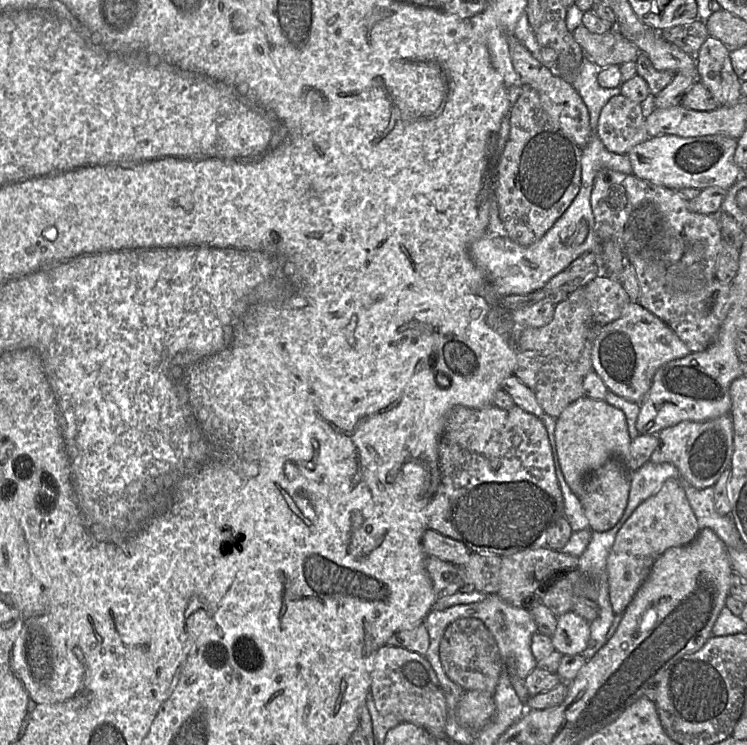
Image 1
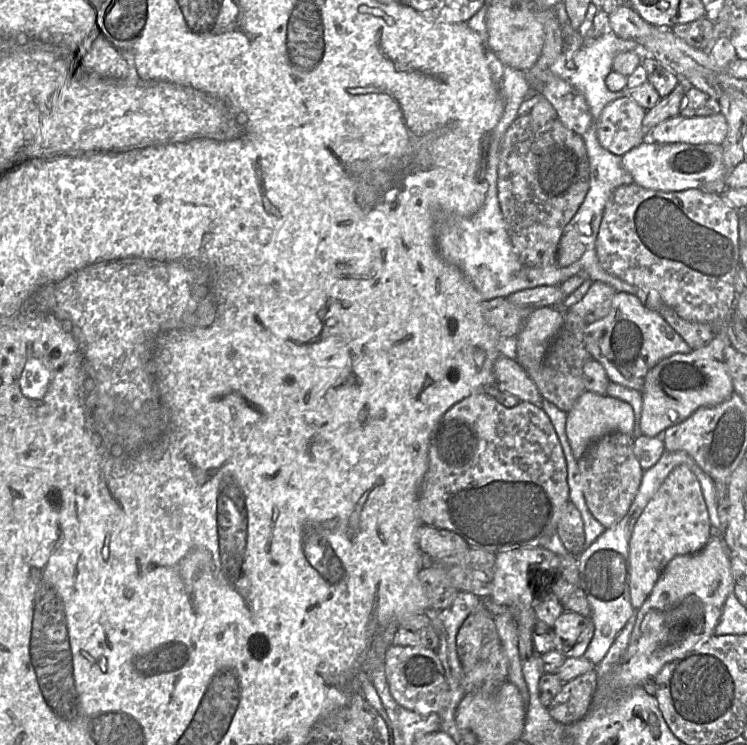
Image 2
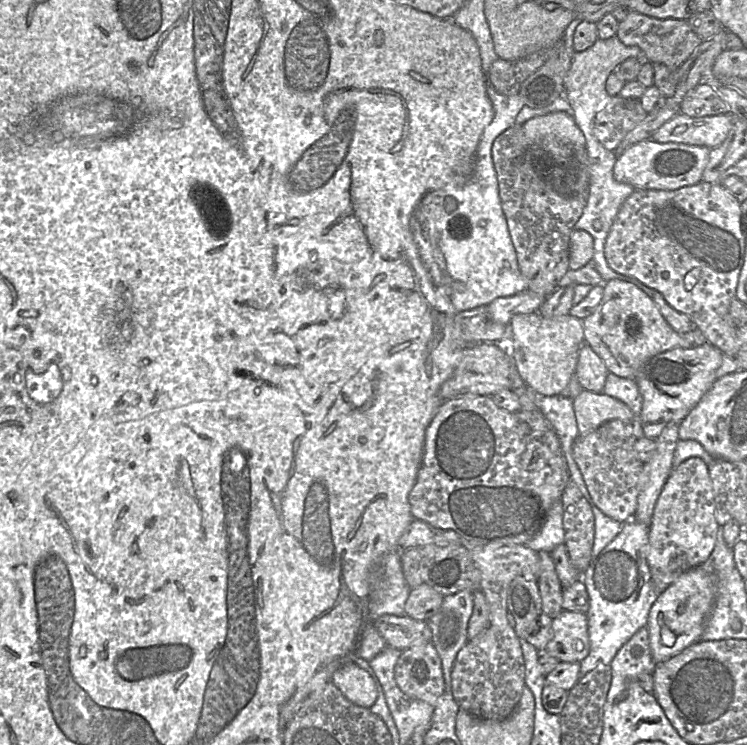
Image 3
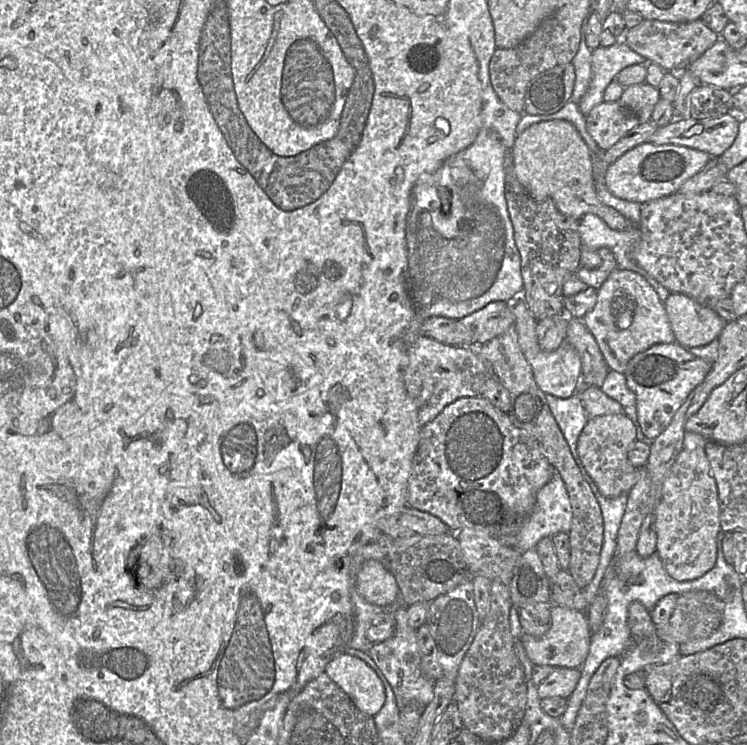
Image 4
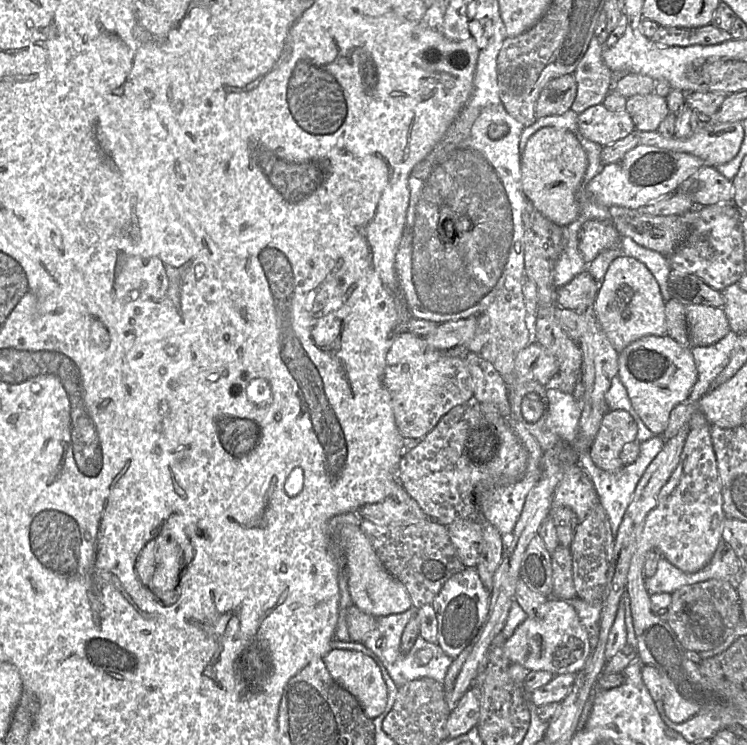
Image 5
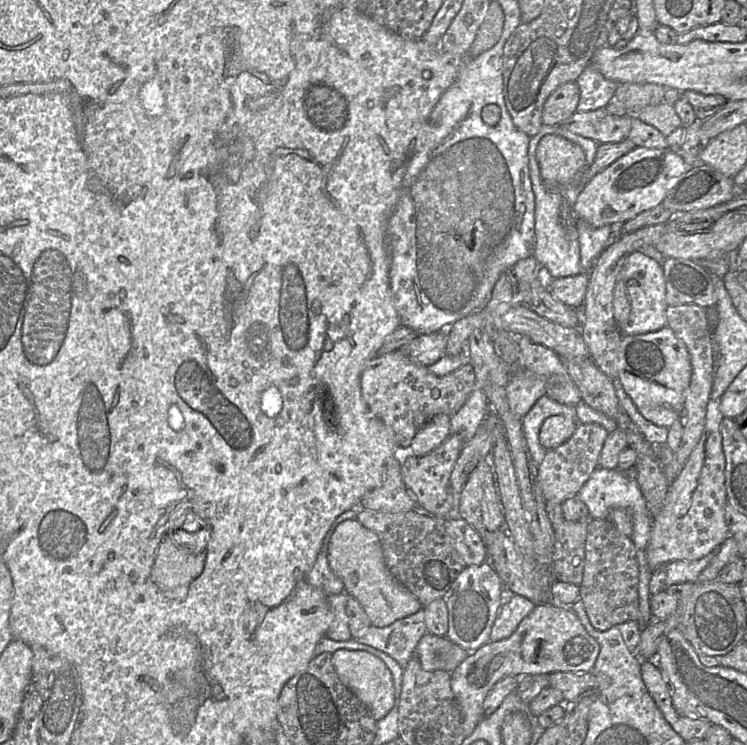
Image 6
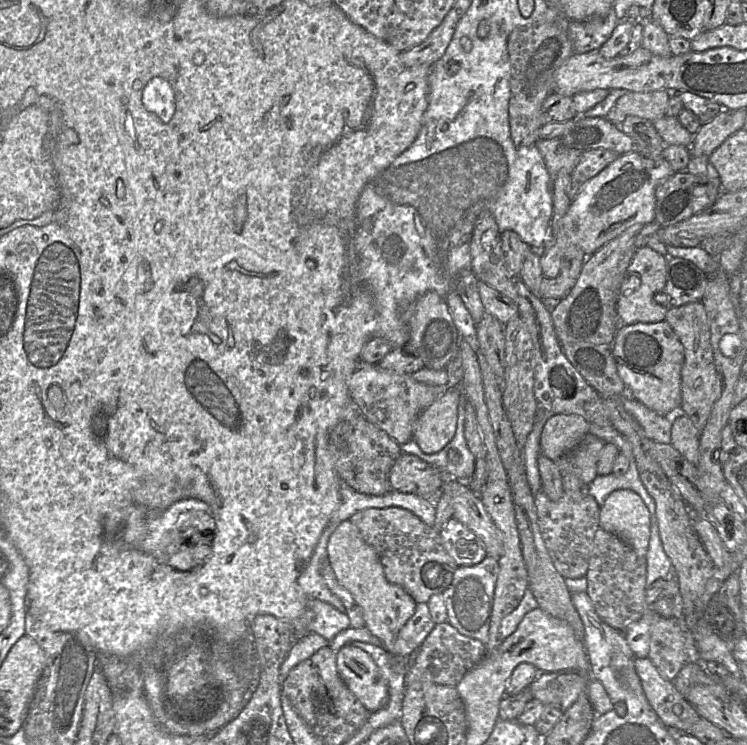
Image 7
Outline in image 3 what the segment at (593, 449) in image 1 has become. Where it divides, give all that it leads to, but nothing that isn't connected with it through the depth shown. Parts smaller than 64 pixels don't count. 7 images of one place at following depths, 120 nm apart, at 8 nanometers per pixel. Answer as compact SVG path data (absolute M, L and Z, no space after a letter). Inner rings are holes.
M584 389L573 402L580 435L589 433L610 420L633 420L633 412L625 403L603 393Z

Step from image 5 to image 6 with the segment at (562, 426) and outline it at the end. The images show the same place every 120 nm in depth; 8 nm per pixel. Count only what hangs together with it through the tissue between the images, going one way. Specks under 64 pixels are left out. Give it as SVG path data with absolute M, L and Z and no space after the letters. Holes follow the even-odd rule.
M544 394L536 401L532 408L520 418L527 448L536 466L543 461L546 455L546 450L539 440L541 426L548 417L556 415L561 415L575 421L577 420L575 407L561 404Z

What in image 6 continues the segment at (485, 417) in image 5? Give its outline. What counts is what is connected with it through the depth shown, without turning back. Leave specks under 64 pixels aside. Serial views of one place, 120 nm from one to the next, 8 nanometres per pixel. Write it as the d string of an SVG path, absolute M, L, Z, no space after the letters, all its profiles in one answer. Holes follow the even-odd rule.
M451 434L433 451L422 455L411 455L401 464L401 473L406 488L415 498L417 505L437 519L446 520L458 516L457 508L460 496L453 495L450 477L453 472L464 441L457 434Z

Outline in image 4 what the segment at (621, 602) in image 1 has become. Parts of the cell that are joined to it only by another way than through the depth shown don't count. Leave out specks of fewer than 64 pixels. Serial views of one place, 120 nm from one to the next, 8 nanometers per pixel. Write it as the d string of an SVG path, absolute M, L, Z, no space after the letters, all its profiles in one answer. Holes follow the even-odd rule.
M704 447L683 449L667 475L655 510L656 552L674 579L696 579L716 562L717 537L721 531L718 487Z

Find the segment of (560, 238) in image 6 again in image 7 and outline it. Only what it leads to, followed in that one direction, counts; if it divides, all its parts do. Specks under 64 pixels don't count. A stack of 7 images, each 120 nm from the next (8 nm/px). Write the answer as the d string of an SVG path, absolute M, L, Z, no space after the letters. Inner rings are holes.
M560 138L538 139L535 146L541 153L545 166L553 180L559 171L572 173L582 153L582 151L566 147Z

